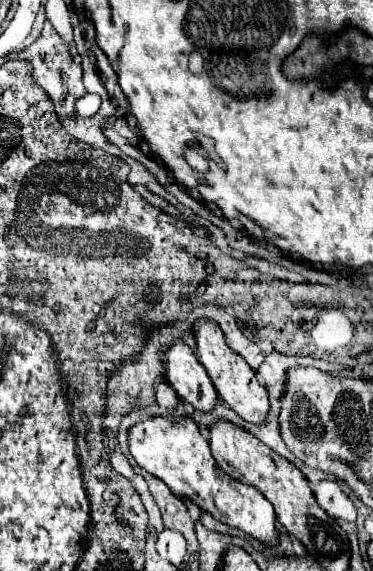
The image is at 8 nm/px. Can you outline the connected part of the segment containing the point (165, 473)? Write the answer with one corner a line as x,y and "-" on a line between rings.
164,417
146,419
130,429
128,441
136,463
154,477
162,479
176,497
196,503
202,511
210,513
220,523
248,533
266,547
278,545
278,529
272,503
266,501
258,489
232,479
218,467
210,453
208,441
202,437
198,425
192,419
184,419
180,423
170,423

